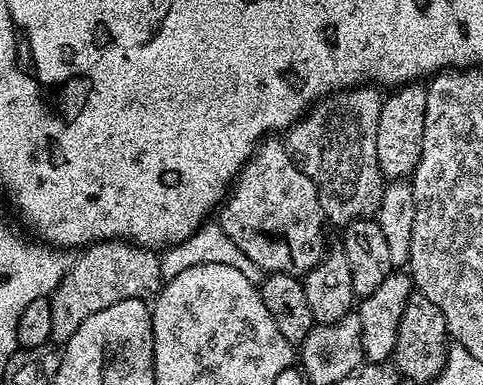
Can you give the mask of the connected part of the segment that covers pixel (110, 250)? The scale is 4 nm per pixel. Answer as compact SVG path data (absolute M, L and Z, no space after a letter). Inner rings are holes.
M105 240L103 244L87 245L73 259L68 273L52 291L51 339L67 342L74 330L78 330L80 323L90 318L90 314L98 314L98 310L106 310L106 306L114 306L114 302L144 300L159 292L162 287L160 262L161 257L153 249L142 248L139 244L129 244L123 240Z

